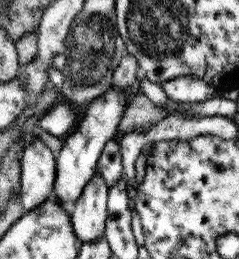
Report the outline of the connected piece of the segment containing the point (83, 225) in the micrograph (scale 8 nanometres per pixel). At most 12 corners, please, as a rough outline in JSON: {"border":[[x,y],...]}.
{"border":[[96,172],[74,202],[80,243],[105,236],[108,189]]}

